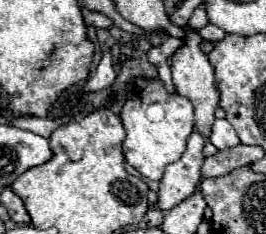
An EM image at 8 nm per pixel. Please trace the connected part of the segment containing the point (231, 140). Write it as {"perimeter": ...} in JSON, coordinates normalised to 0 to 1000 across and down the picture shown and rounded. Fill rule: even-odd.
{"perimeter":[[[816,509],[801,526],[801,551],[793,551],[793,577],[786,577],[786,603],[816,628],[816,637],[861,637],[861,628],[883,628],[898,620],[898,585],[883,568],[883,551],[868,543],[868,526],[853,509]]]}

